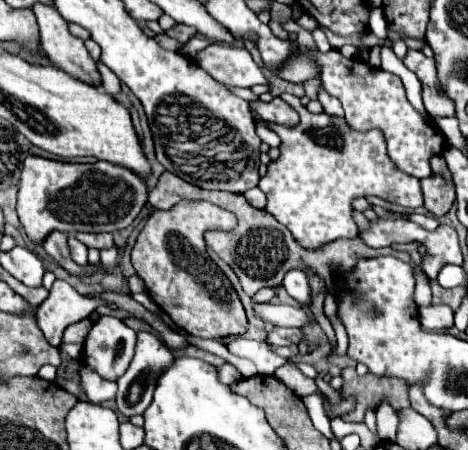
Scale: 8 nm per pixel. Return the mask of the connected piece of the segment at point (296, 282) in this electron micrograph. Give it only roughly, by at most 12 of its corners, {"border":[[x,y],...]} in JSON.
{"border":[[291,269],[283,287],[299,303],[309,305],[309,281],[303,271]]}

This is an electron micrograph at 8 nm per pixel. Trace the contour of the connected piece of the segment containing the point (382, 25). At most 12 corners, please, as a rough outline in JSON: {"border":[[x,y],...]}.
{"border":[[371,9],[369,29],[379,39],[387,39],[383,11]]}

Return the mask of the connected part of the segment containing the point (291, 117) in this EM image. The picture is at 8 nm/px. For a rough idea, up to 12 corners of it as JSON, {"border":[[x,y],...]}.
{"border":[[275,97],[249,103],[255,113],[279,125],[297,125],[299,115]]}

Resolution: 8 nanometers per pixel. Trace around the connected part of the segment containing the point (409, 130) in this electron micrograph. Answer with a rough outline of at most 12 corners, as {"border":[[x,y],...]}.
{"border":[[311,51],[321,89],[355,131],[379,127],[389,159],[431,177],[445,135],[401,79],[341,51]]}

